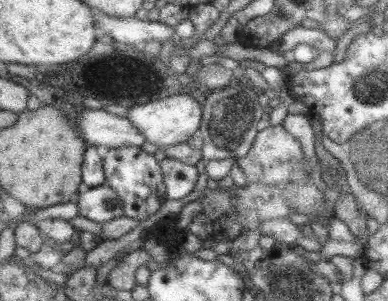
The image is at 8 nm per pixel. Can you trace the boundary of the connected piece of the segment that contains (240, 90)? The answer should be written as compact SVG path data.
M242 75L241 79L234 76L223 88L208 91L201 105L201 122L196 134L201 137L201 156L204 160L222 158L241 158L249 150L256 138L255 124L261 120L264 108L259 106L258 93L252 83Z

